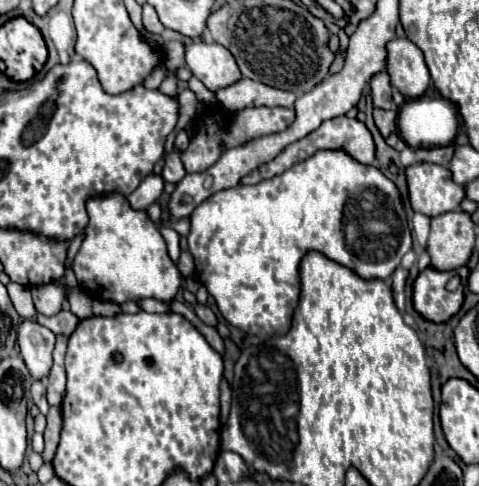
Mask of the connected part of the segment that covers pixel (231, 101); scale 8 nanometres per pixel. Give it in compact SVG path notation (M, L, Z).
M241 78L239 82L227 86L227 88L219 88L215 92L219 104L229 110L229 112L239 112L251 106L285 106L285 108L293 108L295 104L295 94L293 92L285 92L285 90L277 90L271 86L265 86L263 82L255 82L255 80L247 80Z

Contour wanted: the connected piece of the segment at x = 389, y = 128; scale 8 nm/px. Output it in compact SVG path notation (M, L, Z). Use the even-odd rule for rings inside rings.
M379 108L373 110L373 120L375 120L375 124L377 124L377 128L379 128L379 132L381 132L383 138L389 138L389 134L397 130L395 118L397 118L395 110L391 110L391 112L383 112Z

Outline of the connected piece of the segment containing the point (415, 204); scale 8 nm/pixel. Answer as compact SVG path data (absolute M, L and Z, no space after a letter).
M415 164L405 170L409 202L413 212L425 216L439 216L459 208L463 196L463 186L451 180L451 172L439 164Z

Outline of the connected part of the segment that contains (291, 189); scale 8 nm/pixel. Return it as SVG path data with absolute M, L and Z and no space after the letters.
M339 150L339 152L317 152L315 156L297 162L295 166L291 166L287 172L283 172L279 176L263 180L263 182L259 182L255 186L235 186L235 188L229 188L229 190L221 190L215 196L207 198L191 214L191 232L187 236L187 242L189 242L189 252L195 258L197 278L201 280L201 284L205 284L207 292L215 298L221 316L231 326L235 326L239 330L245 330L245 332L261 332L261 334L269 334L269 336L273 336L273 334L283 336L283 334L289 332L291 318L293 318L293 312L297 308L297 300L299 300L299 292L301 292L299 264L301 264L305 254L319 252L319 254L347 266L349 270L353 270L363 280L387 280L395 272L395 268L399 266L403 254L411 250L411 232L407 228L407 216L405 216L403 206L401 206L401 196L399 196L395 184L381 170L377 170L375 166L359 164L357 160L347 156L343 150Z

